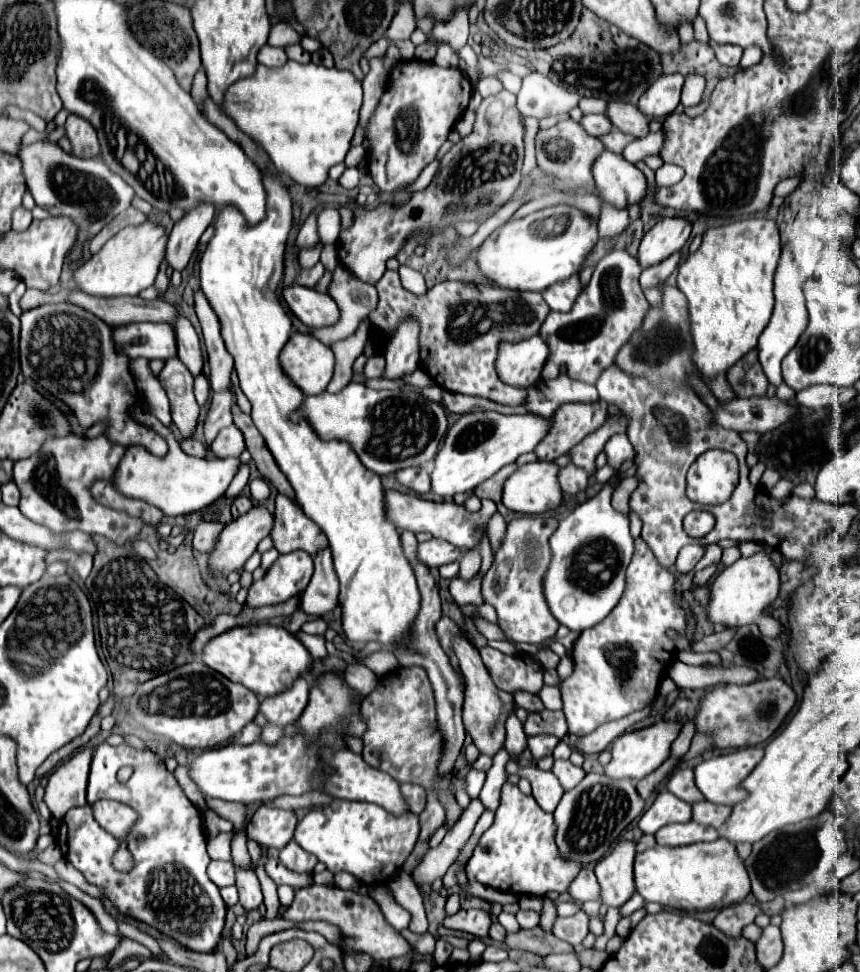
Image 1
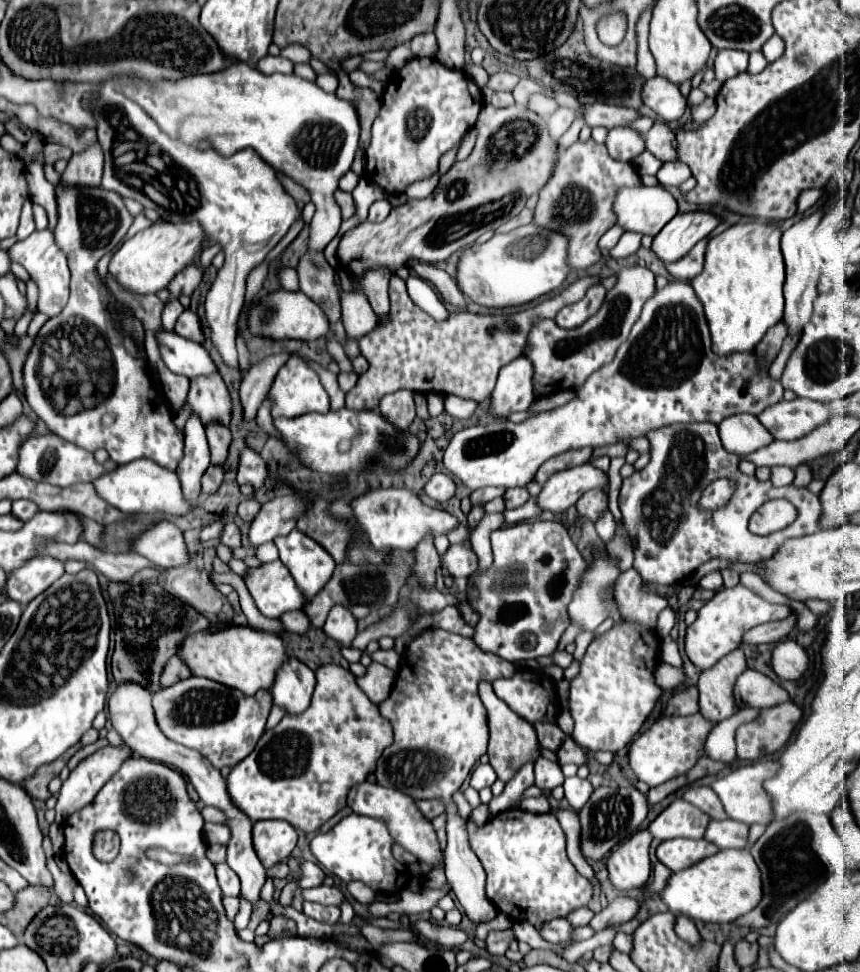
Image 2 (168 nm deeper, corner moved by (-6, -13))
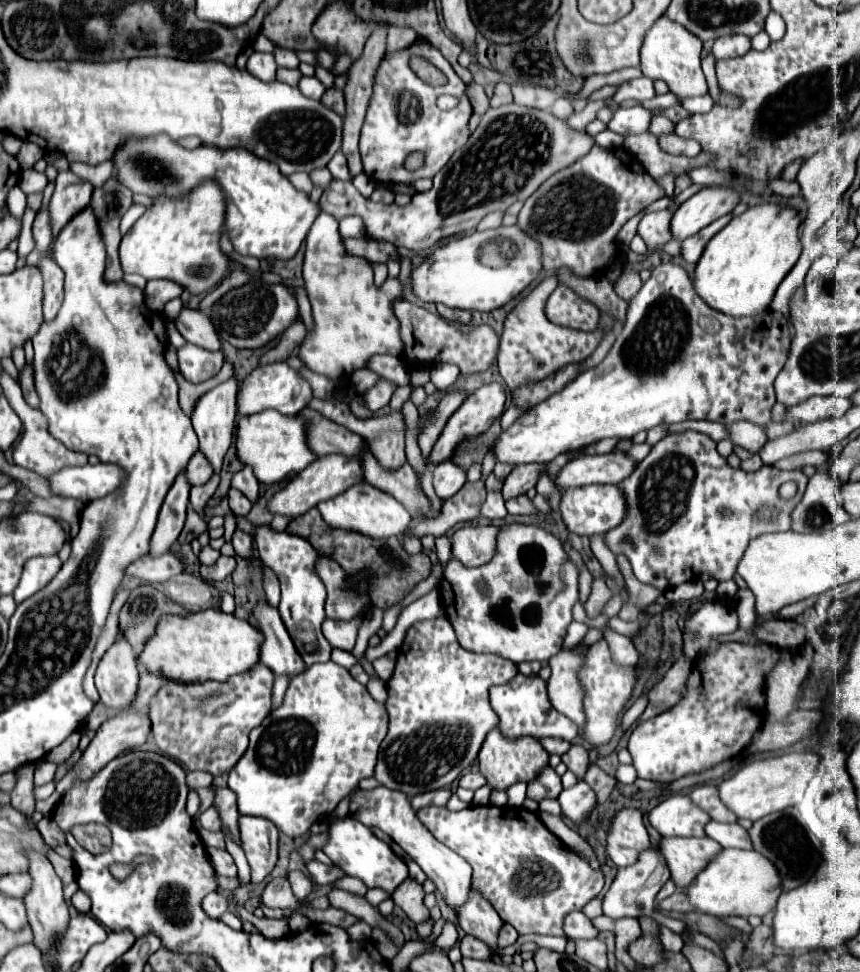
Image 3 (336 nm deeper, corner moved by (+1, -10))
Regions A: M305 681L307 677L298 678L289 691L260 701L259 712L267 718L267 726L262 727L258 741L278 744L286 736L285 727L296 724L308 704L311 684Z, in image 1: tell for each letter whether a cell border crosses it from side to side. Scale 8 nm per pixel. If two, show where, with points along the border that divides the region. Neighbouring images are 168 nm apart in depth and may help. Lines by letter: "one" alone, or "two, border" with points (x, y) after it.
A: one

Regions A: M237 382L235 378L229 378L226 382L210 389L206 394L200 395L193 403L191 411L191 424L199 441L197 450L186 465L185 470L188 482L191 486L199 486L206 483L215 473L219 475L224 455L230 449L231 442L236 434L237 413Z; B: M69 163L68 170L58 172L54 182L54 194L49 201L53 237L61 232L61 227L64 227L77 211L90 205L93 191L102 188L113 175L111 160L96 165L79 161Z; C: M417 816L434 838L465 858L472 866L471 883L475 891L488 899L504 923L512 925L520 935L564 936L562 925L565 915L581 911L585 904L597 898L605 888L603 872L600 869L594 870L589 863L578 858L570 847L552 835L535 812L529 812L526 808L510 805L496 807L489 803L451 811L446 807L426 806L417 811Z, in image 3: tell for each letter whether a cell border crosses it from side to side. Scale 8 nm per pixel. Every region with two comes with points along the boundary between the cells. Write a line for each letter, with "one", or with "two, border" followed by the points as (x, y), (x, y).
A: two, border (200, 449), (208, 461), (215, 472)
B: two, border (68, 169), (86, 178), (95, 188)
C: one

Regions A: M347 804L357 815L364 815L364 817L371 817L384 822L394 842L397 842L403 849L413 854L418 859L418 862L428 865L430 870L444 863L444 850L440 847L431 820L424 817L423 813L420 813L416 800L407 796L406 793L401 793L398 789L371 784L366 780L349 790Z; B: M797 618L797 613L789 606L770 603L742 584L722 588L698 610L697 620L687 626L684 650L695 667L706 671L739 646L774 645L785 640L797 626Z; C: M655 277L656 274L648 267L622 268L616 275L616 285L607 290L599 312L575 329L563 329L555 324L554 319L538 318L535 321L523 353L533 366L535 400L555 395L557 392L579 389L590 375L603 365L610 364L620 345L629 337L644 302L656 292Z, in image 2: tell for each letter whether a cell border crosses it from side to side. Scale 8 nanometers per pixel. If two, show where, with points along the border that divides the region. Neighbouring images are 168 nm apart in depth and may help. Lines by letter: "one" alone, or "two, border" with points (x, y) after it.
A: one
B: two, border (791, 610), (782, 619), (765, 622), (750, 628), (742, 636), (741, 642), (743, 644)
C: one

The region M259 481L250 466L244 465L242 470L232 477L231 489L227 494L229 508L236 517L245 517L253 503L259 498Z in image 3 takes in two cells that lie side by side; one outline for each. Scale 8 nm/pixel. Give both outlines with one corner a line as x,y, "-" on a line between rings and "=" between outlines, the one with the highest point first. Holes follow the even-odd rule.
244,465
244,468
239,470
239,472
236,472
231,481
231,487
240,490
252,503
255,503
259,498
259,484
258,478
254,475
252,467
247,465
=
231,487
227,494
227,498
230,506
229,508
236,517
245,517
249,514
248,512
250,512
253,503
247,496
245,496
245,494
242,494
240,490
236,490
236,488

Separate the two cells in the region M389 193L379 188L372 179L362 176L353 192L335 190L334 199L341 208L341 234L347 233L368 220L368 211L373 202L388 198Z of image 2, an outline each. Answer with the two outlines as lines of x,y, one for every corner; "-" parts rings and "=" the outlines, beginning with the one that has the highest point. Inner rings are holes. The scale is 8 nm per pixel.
362,176
359,184
353,189
354,214
350,219
342,220
340,227
341,234
347,233
356,226
368,220
368,211
373,202
388,198
389,193
379,188
372,179
=
337,188
334,194
335,202
341,208
342,220
350,219
354,214
354,202
352,192
342,191

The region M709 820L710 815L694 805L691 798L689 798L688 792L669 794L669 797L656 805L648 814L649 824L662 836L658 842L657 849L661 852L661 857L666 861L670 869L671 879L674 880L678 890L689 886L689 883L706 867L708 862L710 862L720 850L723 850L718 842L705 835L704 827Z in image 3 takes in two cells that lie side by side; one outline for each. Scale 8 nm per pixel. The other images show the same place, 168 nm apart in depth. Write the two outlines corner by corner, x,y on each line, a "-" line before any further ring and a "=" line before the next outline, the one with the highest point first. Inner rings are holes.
688,792
669,794
648,814
648,822
662,837
701,837
710,815
697,808
=
661,837
657,849
661,852
668,868
671,879
678,890
689,886
696,875
703,870
708,862
723,850
718,842
701,837

